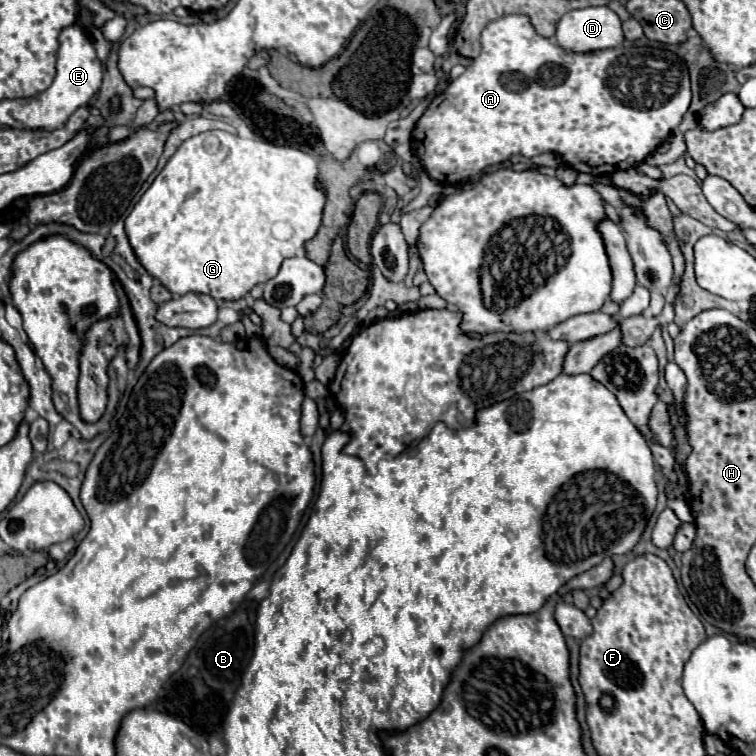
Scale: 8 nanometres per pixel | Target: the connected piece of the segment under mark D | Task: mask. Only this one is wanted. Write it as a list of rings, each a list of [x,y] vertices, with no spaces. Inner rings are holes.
[[[607,6],[567,12],[555,32],[555,42],[567,52],[597,52],[623,44],[619,16]]]

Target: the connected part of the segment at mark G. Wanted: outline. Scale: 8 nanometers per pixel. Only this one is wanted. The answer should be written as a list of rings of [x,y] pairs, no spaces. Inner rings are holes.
[[[211,130],[179,146],[125,218],[125,232],[141,266],[171,294],[203,292],[215,300],[239,300],[253,286],[271,280],[285,258],[303,252],[303,244],[321,226],[323,206],[325,192],[317,186],[317,160],[311,154]]]

